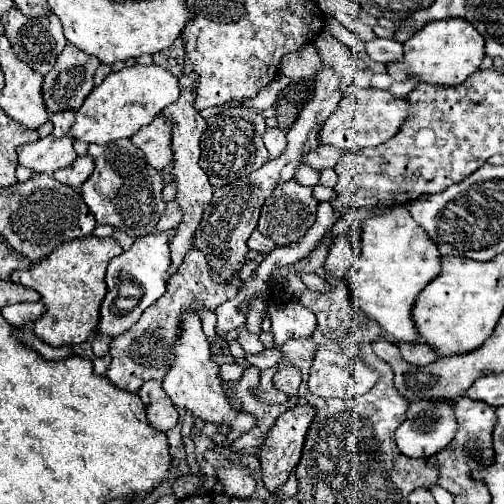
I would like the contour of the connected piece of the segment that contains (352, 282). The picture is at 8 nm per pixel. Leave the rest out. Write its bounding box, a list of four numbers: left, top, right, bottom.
[346,205,440,343]

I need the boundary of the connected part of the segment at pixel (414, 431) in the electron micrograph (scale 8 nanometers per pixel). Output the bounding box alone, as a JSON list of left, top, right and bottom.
[396,399,458,457]

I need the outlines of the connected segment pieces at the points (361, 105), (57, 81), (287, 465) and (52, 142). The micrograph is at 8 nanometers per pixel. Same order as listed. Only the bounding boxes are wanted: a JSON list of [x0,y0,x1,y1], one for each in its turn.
[[320,87,410,153],[44,45,100,113],[258,405,316,497],[18,133,78,175]]

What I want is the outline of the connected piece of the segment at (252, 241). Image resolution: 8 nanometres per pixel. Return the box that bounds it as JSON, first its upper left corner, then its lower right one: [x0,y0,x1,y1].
[248,229,276,255]

